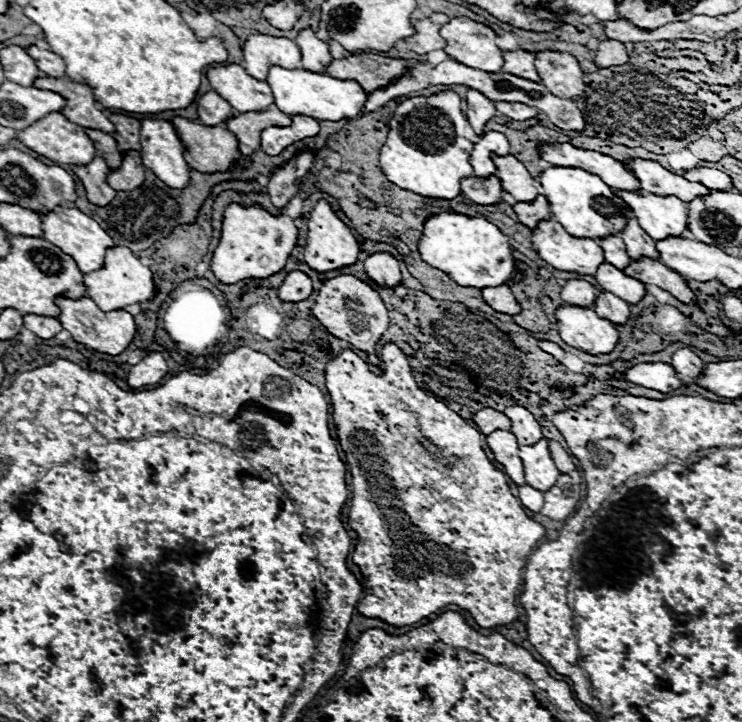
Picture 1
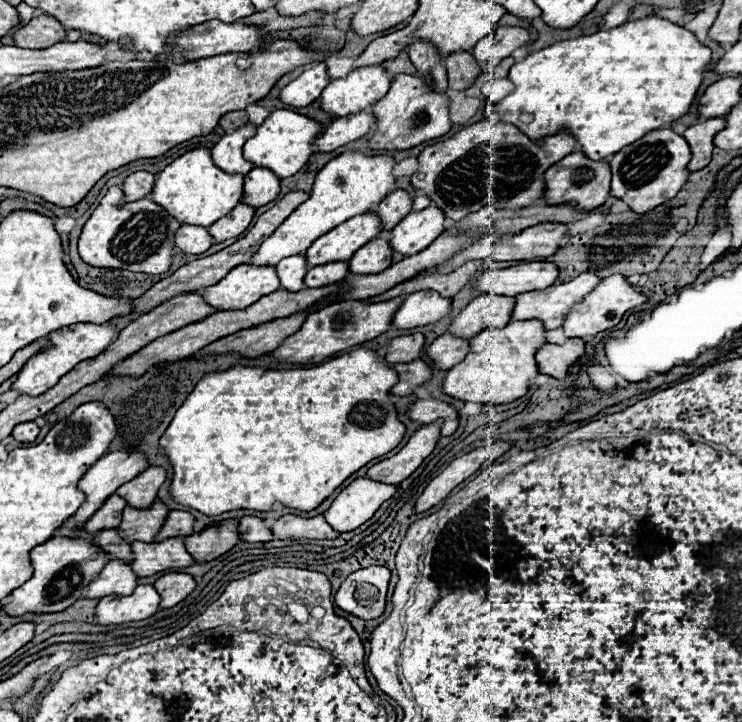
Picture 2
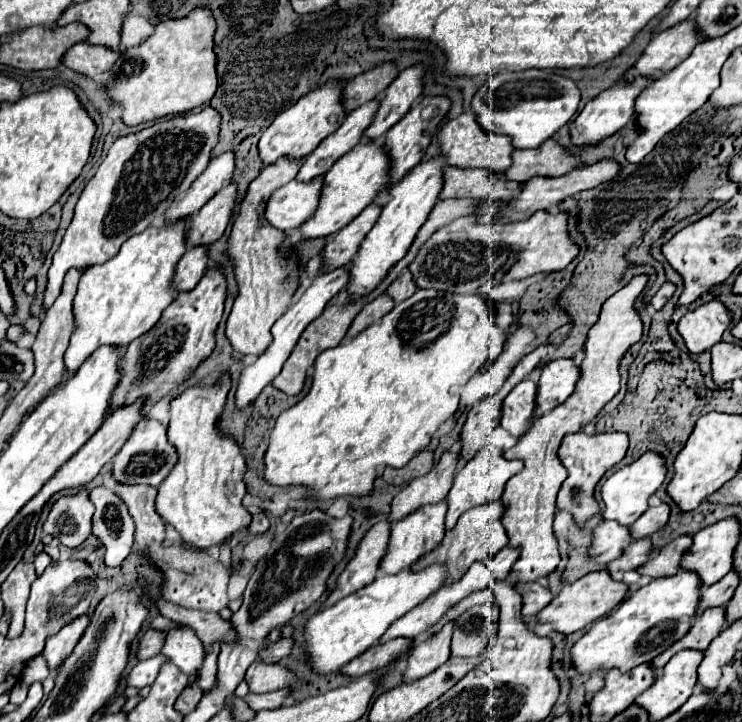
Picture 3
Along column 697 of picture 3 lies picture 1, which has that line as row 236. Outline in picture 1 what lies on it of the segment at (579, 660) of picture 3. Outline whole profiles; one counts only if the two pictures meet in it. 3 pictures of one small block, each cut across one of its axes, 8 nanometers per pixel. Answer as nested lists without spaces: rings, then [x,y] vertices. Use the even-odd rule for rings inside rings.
[[[552,166],[540,174],[540,182],[546,190],[554,220],[558,220],[572,236],[594,240],[618,236],[618,232],[622,232],[622,228],[626,228],[628,220],[634,216],[630,206],[620,196],[616,196],[608,184],[604,184],[596,174],[590,174],[586,170]]]

